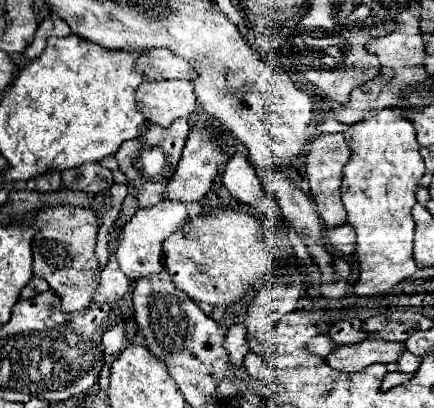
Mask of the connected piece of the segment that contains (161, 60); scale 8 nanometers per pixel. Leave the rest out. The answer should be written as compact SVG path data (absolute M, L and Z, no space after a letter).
M146 49L136 59L136 69L148 79L148 81L160 81L160 79L194 79L196 71L188 65L186 59L180 59L178 55L170 53L168 49Z

